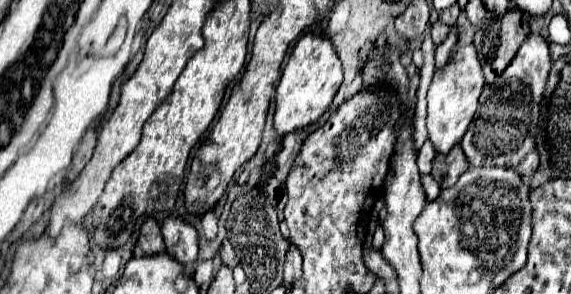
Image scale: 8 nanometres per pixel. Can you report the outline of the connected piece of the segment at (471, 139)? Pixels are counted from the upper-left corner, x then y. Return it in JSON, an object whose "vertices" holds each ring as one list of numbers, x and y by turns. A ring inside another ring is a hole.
{"vertices":[[529,34,507,70,497,76,497,82,487,84,479,96,475,118,461,140,461,148,471,166,503,166,525,178,539,168,541,156,535,138,551,68,553,60,549,54,549,42,541,34]]}

